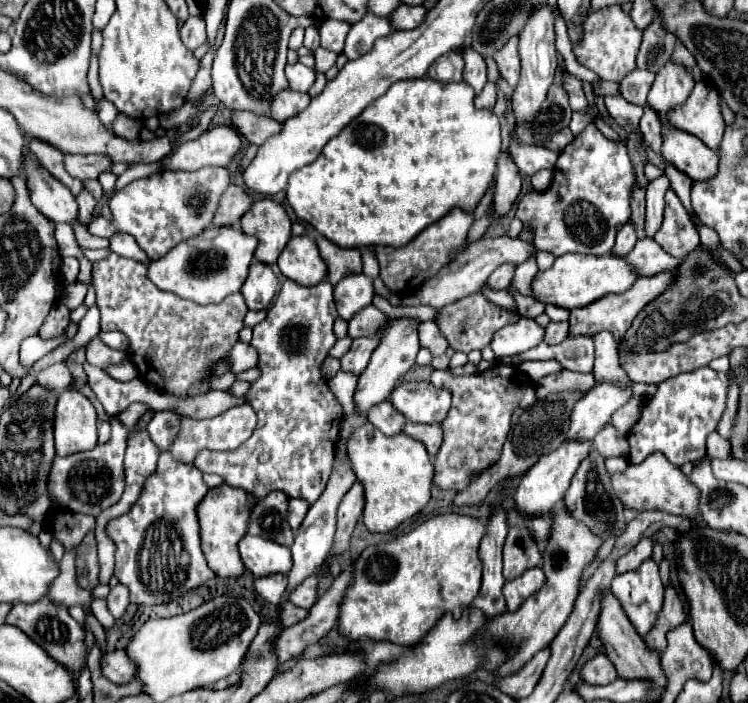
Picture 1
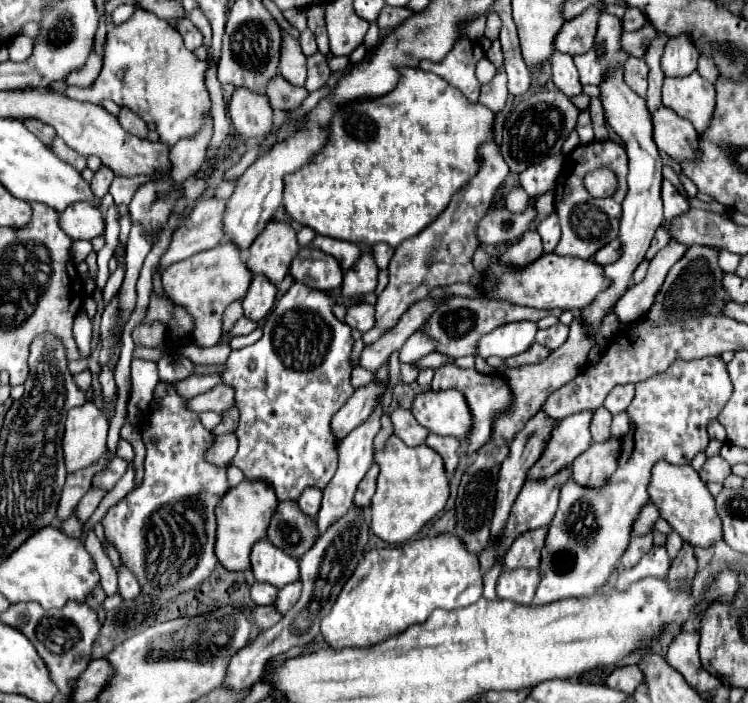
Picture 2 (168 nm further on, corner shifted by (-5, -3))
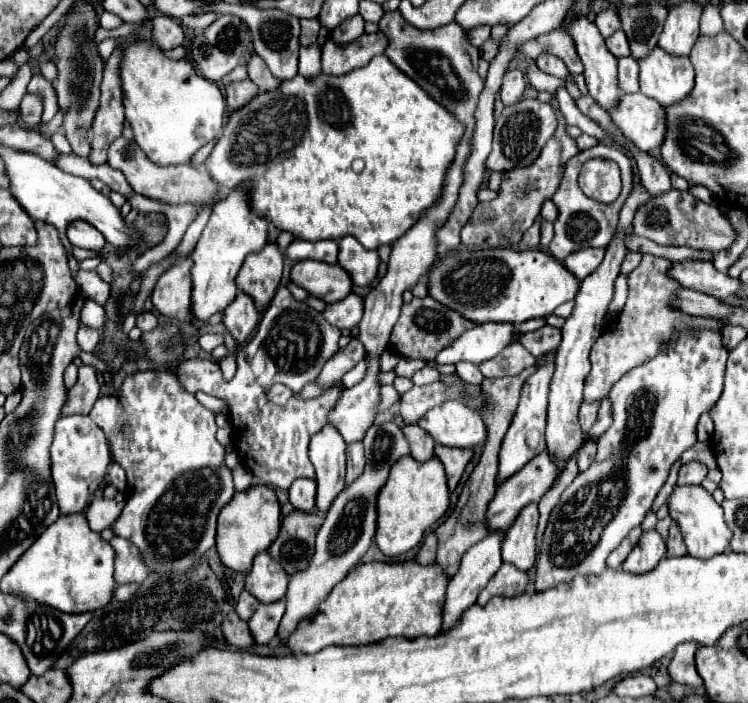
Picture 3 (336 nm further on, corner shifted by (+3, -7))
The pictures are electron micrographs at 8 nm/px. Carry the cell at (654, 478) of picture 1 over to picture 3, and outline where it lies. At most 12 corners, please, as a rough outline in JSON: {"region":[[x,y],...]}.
{"region":[[676,485],[672,521],[688,553],[726,551],[732,531],[704,487]]}

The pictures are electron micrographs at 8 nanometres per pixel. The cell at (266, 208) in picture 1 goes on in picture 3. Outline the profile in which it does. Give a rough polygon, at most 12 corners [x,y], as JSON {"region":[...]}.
{"region":[[278,243],[248,255],[236,285],[264,311],[280,285]]}

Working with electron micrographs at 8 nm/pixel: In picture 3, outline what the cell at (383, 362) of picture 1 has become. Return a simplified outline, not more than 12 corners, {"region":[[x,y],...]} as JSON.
{"region":[[324,425],[310,439],[316,509],[344,489],[346,443]]}

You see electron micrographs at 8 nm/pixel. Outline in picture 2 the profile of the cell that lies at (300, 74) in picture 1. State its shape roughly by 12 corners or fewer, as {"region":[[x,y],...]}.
{"region":[[282,29],[278,69],[292,85],[306,83],[300,41]]}

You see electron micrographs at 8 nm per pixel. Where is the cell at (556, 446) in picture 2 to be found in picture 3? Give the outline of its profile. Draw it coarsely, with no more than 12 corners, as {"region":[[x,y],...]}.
{"region":[[544,449],[504,481],[490,507],[488,527],[508,529],[538,503],[556,479]]}

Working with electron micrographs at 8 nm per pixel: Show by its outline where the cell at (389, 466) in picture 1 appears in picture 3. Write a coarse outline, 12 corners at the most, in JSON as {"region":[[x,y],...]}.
{"region":[[398,459],[376,497],[384,555],[416,547],[446,513],[440,459]]}

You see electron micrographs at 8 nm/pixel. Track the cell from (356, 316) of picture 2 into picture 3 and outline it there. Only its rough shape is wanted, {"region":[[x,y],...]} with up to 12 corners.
{"region":[[350,293],[328,303],[330,325],[350,331],[362,319],[362,297]]}

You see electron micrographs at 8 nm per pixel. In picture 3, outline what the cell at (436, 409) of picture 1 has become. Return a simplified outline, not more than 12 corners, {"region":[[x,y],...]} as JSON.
{"region":[[456,401],[418,425],[436,443],[474,447],[486,437],[480,413]]}

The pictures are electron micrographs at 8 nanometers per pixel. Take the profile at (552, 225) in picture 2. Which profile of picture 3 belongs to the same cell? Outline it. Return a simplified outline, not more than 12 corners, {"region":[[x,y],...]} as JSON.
{"region":[[540,219],[540,245],[542,249],[554,237],[552,223]]}

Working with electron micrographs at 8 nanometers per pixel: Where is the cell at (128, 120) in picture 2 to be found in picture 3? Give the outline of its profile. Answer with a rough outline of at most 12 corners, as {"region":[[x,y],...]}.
{"region":[[114,49],[100,85],[92,121],[90,163],[106,163],[108,143],[124,129],[118,79],[120,49]]}

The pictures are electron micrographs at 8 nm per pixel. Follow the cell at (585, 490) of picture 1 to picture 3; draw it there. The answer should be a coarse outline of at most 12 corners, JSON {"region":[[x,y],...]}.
{"region":[[586,443],[578,451],[578,469],[588,469],[596,457],[596,443]]}

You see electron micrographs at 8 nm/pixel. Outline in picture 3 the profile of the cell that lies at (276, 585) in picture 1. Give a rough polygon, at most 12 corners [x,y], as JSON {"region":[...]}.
{"region":[[242,591],[236,613],[242,619],[250,619],[260,601],[248,591]]}

